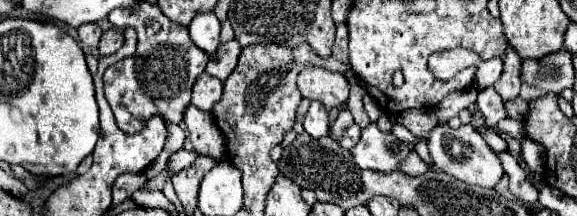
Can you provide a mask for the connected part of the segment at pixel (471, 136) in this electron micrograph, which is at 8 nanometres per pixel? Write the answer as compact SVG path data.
M472 123L460 125L458 129L452 129L448 125L436 125L428 135L428 145L430 145L430 155L432 155L434 165L440 171L454 175L456 179L460 179L468 185L494 187L500 181L500 177L504 175L498 155L488 147L484 137L478 133L478 129Z

